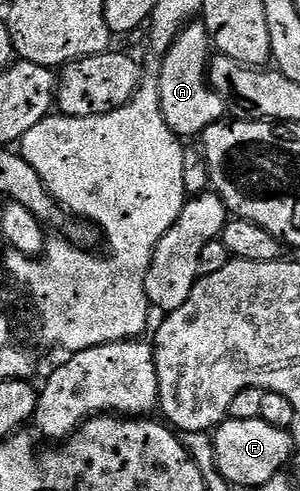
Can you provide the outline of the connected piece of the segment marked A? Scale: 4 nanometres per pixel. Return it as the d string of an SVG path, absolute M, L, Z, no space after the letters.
M191 21L187 23L174 39L170 50L161 56L162 68L156 71L158 77L158 88L160 89L160 109L164 113L164 121L168 121L168 129L172 129L175 135L187 137L186 135L201 136L202 132L208 130L213 123L221 123L227 118L226 100L217 95L210 85L208 74L208 56L211 54L212 44L210 34L206 31L205 23Z

